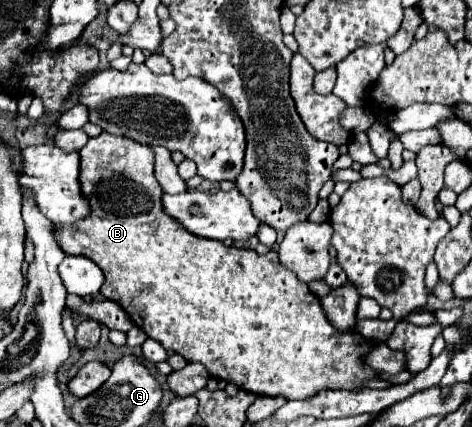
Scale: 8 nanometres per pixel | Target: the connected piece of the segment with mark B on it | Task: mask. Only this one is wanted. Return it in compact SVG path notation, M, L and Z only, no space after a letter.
M102 132L96 138L90 138L88 144L80 150L80 184L82 184L84 196L88 196L88 200L92 204L92 214L86 220L80 220L76 224L66 224L66 226L58 224L56 226L56 236L60 240L62 250L66 254L82 254L82 256L92 258L102 268L104 278L106 278L100 292L108 300L118 302L126 310L126 314L132 318L132 322L138 328L142 328L150 338L158 340L168 352L176 352L180 356L184 356L188 362L204 364L212 378L234 382L238 388L244 388L246 392L252 392L252 394L258 394L258 396L286 396L288 400L306 400L308 396L316 396L316 392L322 392L322 390L328 390L328 388L362 390L362 388L366 388L366 382L380 378L378 372L372 370L364 362L364 358L372 352L376 342L360 336L360 332L356 332L356 330L340 332L338 328L334 328L330 324L330 320L324 316L324 310L320 306L318 296L314 296L310 292L308 284L300 282L294 272L290 272L288 268L284 268L280 264L278 254L274 250L260 256L254 250L240 250L240 248L234 248L234 246L224 246L218 240L204 240L204 238L192 236L176 220L172 220L170 216L164 214L162 198L160 198L162 188L154 178L154 164L152 164L152 148L150 146L136 144L136 142L132 142L124 136L112 136L108 132Z

